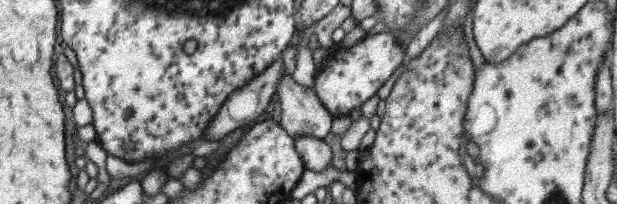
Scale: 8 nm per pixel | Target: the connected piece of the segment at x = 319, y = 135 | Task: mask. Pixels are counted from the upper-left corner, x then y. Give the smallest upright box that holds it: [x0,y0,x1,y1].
[276,73,334,139]

